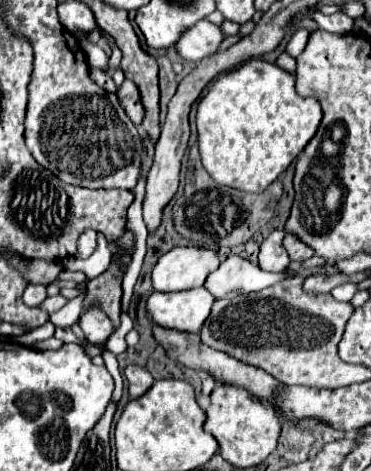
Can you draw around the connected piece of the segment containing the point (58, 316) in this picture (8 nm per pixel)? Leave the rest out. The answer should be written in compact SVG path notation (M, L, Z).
M85 280L80 284L81 294L74 299L71 299L63 308L56 313L50 315L50 323L54 323L54 327L62 327L68 329L79 320L80 313L83 312L83 301L86 294L86 286L89 280Z

